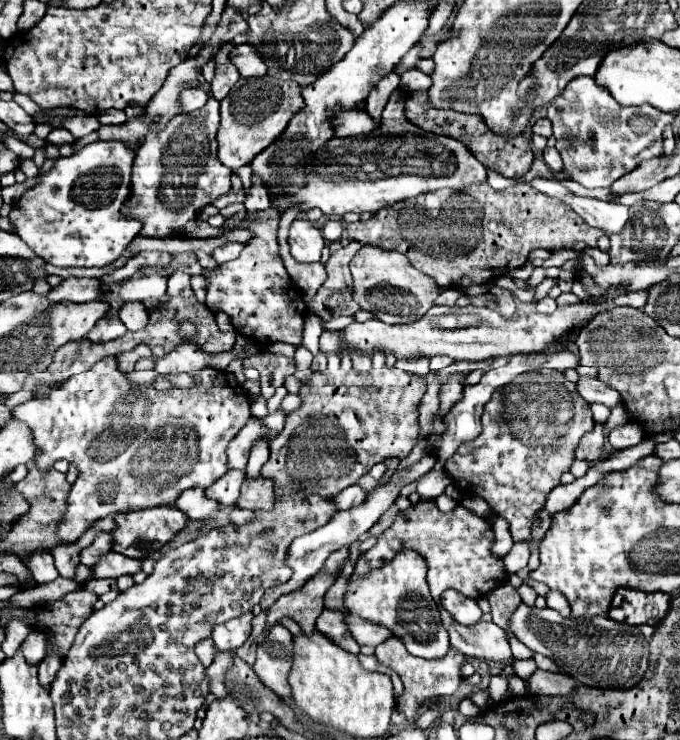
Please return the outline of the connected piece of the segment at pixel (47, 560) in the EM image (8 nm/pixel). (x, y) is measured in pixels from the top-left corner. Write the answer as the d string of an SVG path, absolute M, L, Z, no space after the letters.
M36 551L28 559L28 569L36 583L48 583L48 581L54 581L60 577L58 571L52 569L52 555L48 551Z

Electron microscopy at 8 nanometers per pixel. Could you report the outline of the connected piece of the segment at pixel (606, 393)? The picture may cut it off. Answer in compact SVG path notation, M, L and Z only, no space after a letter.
M578 377L576 389L588 403L602 403L606 407L616 407L620 403L620 393L596 377Z

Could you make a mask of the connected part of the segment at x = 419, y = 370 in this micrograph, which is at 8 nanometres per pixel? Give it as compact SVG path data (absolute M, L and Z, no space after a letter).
M420 357L420 359L400 359L400 361L396 361L396 367L406 371L406 373L418 375L418 377L426 377L430 373L426 357Z

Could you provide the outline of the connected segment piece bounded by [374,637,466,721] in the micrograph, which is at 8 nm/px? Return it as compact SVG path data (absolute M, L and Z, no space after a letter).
M390 637L388 641L384 641L384 643L380 643L380 645L376 647L374 657L378 659L380 665L386 665L386 667L390 667L394 673L400 675L400 679L402 679L402 683L404 683L404 691L402 691L402 695L396 697L396 711L404 713L408 721L412 721L412 717L418 717L420 707L422 707L428 699L440 697L440 695L454 695L456 689L460 687L460 683L464 681L464 677L462 677L462 665L466 663L466 657L460 655L460 653L456 653L454 649L450 649L444 659L426 661L426 659L420 659L420 657L410 655L410 653L404 649L404 643L402 643L398 637Z

